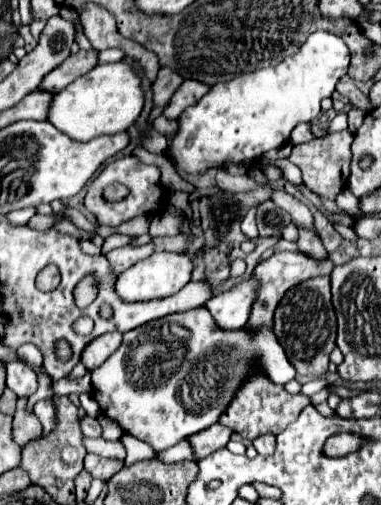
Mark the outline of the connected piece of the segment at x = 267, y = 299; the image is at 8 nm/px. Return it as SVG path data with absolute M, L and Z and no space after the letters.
M277 252L271 258L259 262L257 268L253 270L253 278L257 278L259 286L255 290L255 300L253 300L245 330L257 330L263 326L271 328L273 312L289 288L293 288L295 284L301 284L303 280L309 280L313 276L331 276L331 270L333 270L331 260L325 260L325 264L317 264L317 260L309 260L309 256L301 256L301 252Z

